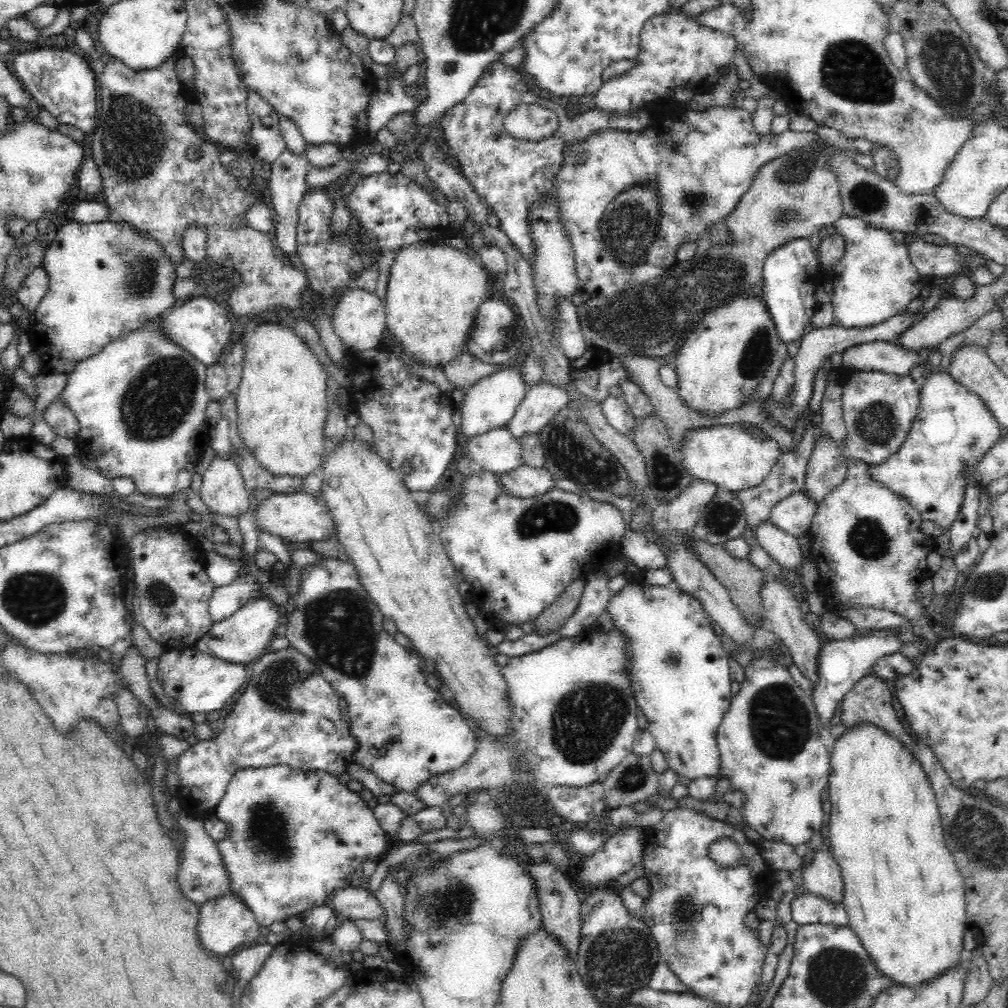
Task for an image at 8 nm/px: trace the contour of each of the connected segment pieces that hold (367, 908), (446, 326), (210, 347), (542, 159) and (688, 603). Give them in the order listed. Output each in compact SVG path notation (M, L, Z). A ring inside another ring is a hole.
M344 886L333 891L332 902L329 905L341 919L356 921L360 918L366 920L384 920L380 910L380 903L375 895L360 896L360 889Z
M429 242L429 243L418 243L411 245L404 245L397 250L396 258L391 265L390 277L387 284L386 291L386 303L385 303L385 326L392 331L392 334L400 344L402 348L410 352L412 356L416 357L416 360L422 365L441 367L448 364L457 354L466 350L467 342L471 334L471 326L475 316L477 314L478 308L486 300L490 300L491 293L488 291L488 273L482 269L483 265L472 255L470 255L466 250L458 250L450 245L446 245L443 242Z
M189 298L162 314L163 336L174 340L180 348L207 367L216 364L222 350L230 344L232 322L228 322L226 308L210 298Z
M496 60L482 73L468 96L452 108L448 108L430 127L432 133L439 136L436 139L438 139L438 144L442 145L442 151L448 156L449 164L454 165L456 172L460 172L460 175L469 181L476 194L480 194L486 200L489 210L500 219L501 230L522 253L522 256L530 262L533 258L533 241L529 236L528 210L537 198L549 196L554 176L564 166L563 152L566 151L567 146L572 143L579 146L584 139L587 139L588 135L601 130L620 129L640 132L643 128L648 128L650 124L652 124L652 118L646 111L635 112L635 115L612 115L608 114L608 111L591 109L571 119L562 106L556 103L552 95L547 95L544 98L544 96L540 96L540 92L536 92L536 84L521 70L520 66L508 67L508 64L502 64ZM544 99L552 104L552 106L547 107L552 109L552 112L555 112L559 118L558 130L540 142L524 142L514 138L505 129L504 118L520 104L534 104L534 102Z
M638 577L630 584L624 584L620 592L610 594L610 600L605 605L604 612L610 613L612 621L614 621L614 628L612 630L618 631L620 635L624 635L629 646L625 649L625 673L629 678L629 684L633 690L633 697L636 699L636 705L642 709L642 713L648 719L650 724L649 731L654 737L656 749L663 752L666 762L670 769L676 772L683 781L694 781L703 777L718 777L720 772L720 751L716 744L716 732L718 732L720 724L722 723L724 714L728 712L732 702L731 692L731 669L729 668L729 661L731 660L729 652L722 648L720 636L714 634L712 630L712 619L708 616L706 608L703 607L701 600L690 592L680 592L679 586L648 586L644 580Z

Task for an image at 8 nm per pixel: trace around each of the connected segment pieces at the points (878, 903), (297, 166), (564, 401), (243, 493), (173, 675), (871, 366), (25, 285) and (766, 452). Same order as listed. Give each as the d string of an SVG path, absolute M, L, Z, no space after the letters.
M860 724L858 728L844 729L843 735L834 743L829 762L828 794L830 795L831 812L829 820L829 838L831 853L840 865L844 885L843 905L848 913L849 926L860 937L864 949L876 969L884 978L892 979L893 987L918 987L922 983L930 983L932 979L939 978L946 970L951 970L959 963L963 951L962 939L968 930L966 926L965 884L952 853L945 844L943 828L936 802L935 793L929 783L926 772L916 762L914 755L898 739L888 735L880 728Z
M286 148L280 153L278 159L271 164L272 175L269 189L272 195L272 203L276 216L274 217L276 227L276 246L284 256L292 256L296 252L296 228L298 228L298 208L308 191L306 174L310 163L304 155L296 155Z
M547 380L527 389L524 400L518 404L514 416L506 422L510 434L520 440L528 433L538 433L552 417L566 406L571 406L570 397L564 388Z
M216 456L202 478L199 494L209 512L236 517L249 512L253 498L234 461Z
M188 649L168 650L162 654L158 662L158 674L164 682L166 694L180 702L180 708L188 712L210 713L220 711L226 705L226 700L232 698L240 686L246 684L249 673L243 664L219 660L211 655Z
M865 342L844 350L841 367L904 376L912 366L920 366L922 353L902 348L895 342Z
M42 267L30 270L28 276L21 281L20 288L16 288L16 301L30 312L29 326L34 319L34 312L44 296L47 296L46 292L48 292L48 273Z
M716 425L710 428L694 428L684 434L684 440L680 440L680 446L676 447L677 458L684 468L694 474L696 478L709 483L714 483L718 488L724 487L731 491L744 490L758 486L776 464L776 458L780 456L781 450L774 439L760 441L754 433L738 427L738 425Z

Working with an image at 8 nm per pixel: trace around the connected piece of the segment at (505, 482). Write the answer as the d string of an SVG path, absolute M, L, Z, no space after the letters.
M524 463L508 474L499 475L500 484L512 496L518 497L542 496L554 487L555 480L543 466L534 468Z

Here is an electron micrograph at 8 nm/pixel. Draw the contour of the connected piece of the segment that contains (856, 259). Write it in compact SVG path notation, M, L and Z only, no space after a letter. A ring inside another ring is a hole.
M842 215L832 226L831 230L838 232L838 235L846 241L845 253L842 258L833 266L829 279L833 286L831 299L834 307L834 318L838 320L840 327L864 328L876 324L882 324L890 316L904 313L908 304L921 296L922 288L929 284L929 279L923 277L910 261L906 244L896 242L894 236L888 231L873 228L865 220Z

